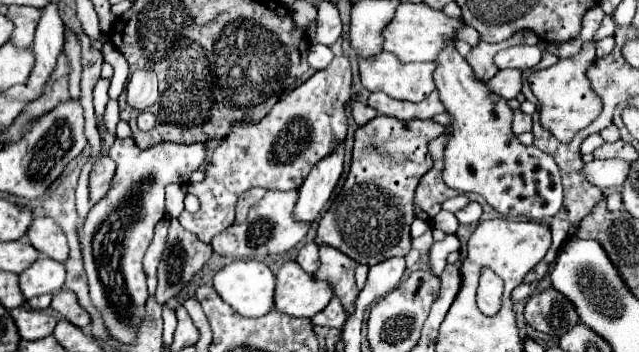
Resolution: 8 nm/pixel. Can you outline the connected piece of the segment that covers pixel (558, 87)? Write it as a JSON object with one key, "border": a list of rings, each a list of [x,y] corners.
{"border":[[[583,45],[583,51],[569,59],[559,59],[557,65],[549,69],[541,69],[529,77],[529,85],[533,87],[533,95],[541,105],[541,125],[549,129],[559,141],[573,139],[573,135],[587,127],[601,113],[601,99],[591,89],[587,81],[587,69],[595,61],[595,45]]]}

